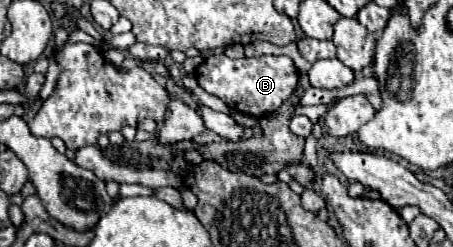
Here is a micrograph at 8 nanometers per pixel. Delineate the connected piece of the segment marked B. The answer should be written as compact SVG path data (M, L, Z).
M219 53L207 57L205 63L197 67L197 83L209 95L215 95L221 101L225 101L233 111L251 117L267 117L293 95L299 83L299 73L293 61L285 55L229 59L225 53Z

